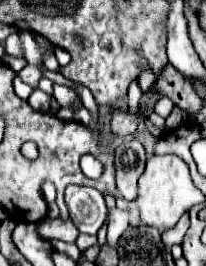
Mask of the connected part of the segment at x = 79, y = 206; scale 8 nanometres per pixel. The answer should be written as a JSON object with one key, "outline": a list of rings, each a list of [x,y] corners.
{"outline":[[[67,186],[65,202],[69,208],[69,218],[79,232],[95,236],[107,216],[103,194],[91,186]]]}

